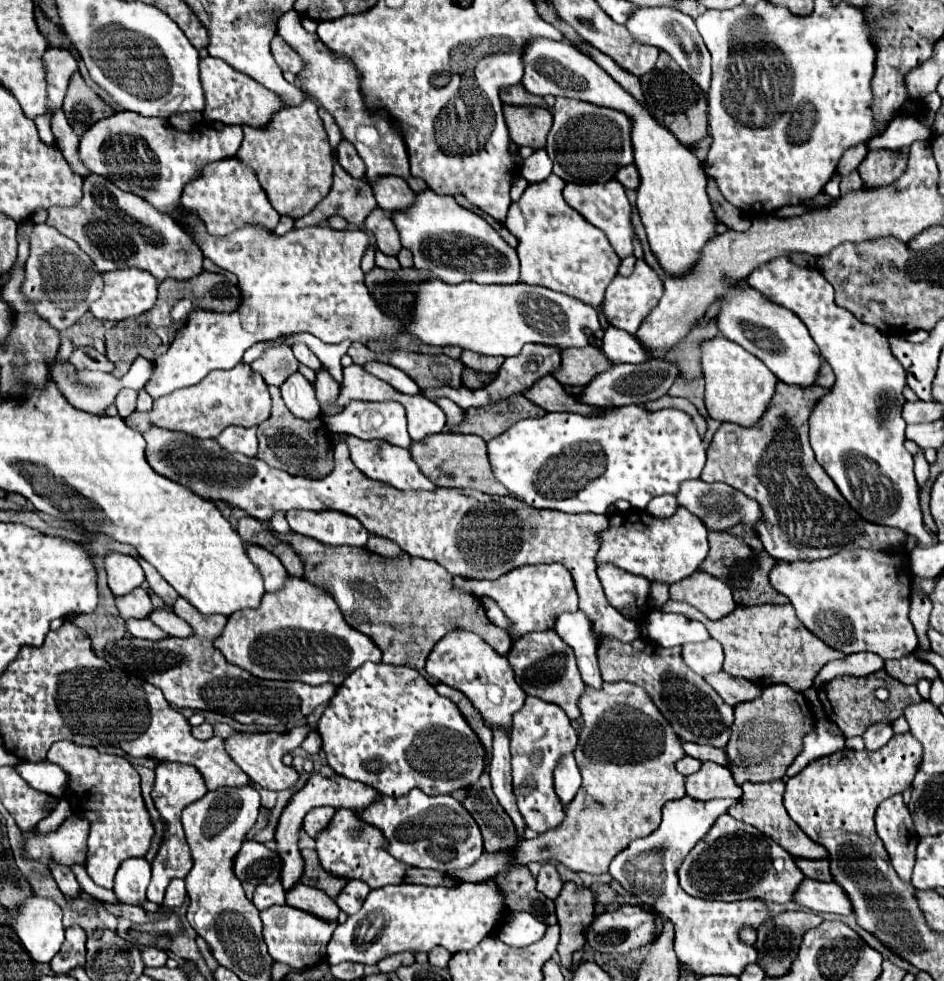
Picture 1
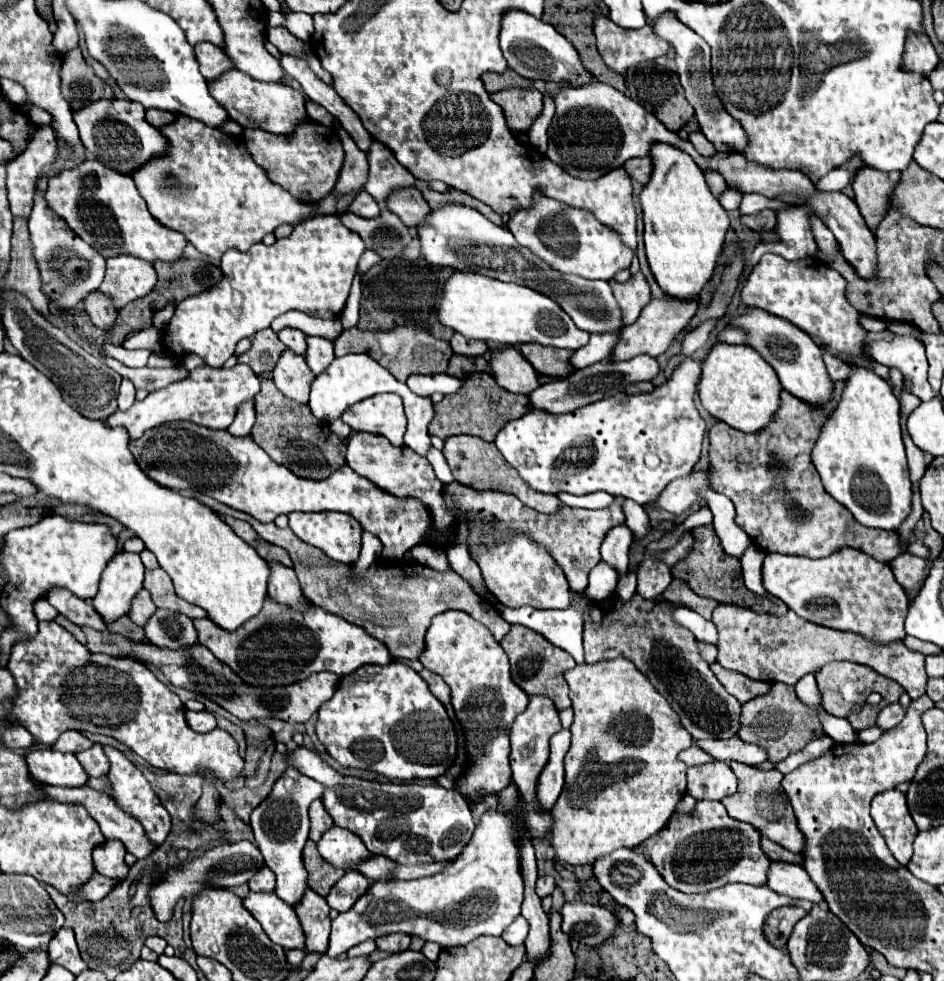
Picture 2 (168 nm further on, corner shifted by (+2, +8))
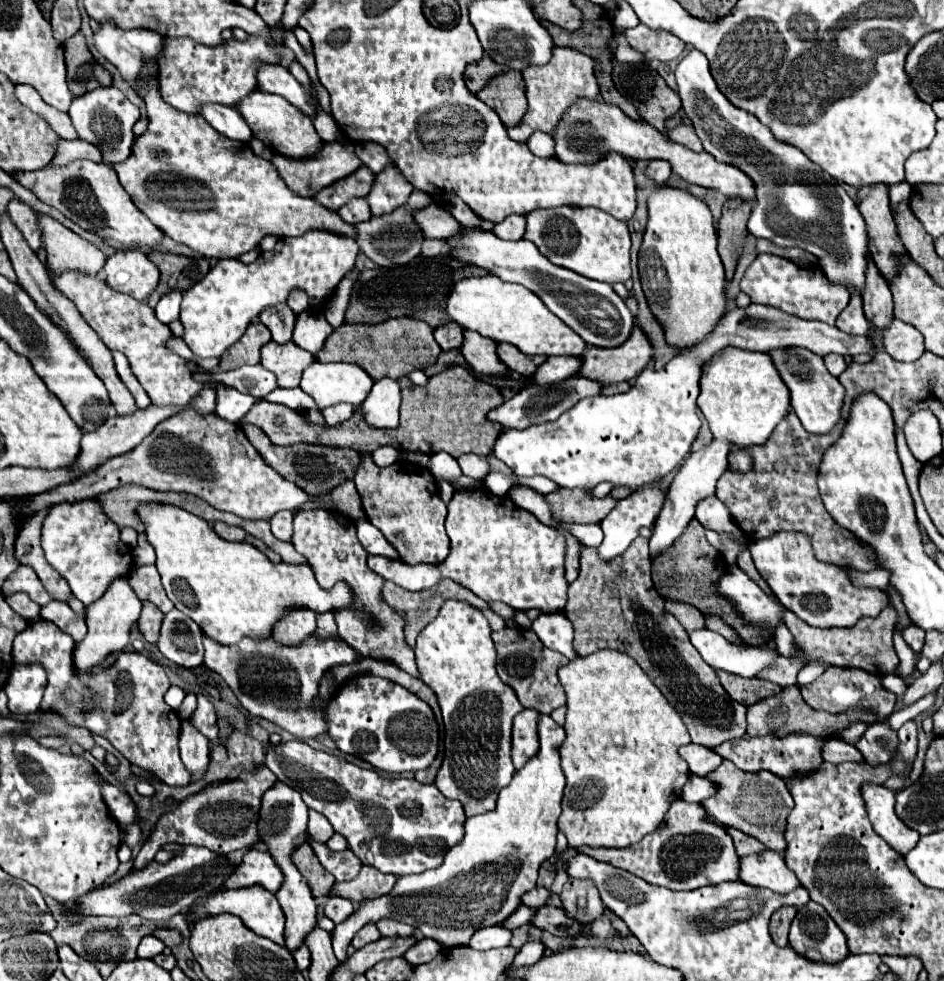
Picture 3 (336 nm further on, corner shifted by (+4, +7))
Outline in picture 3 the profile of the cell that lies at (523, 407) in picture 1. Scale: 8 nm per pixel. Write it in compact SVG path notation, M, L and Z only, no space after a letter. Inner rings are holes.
M451 367L445 369L439 375L433 375L427 383L427 387L415 387L415 389L403 389L403 403L401 403L401 423L397 429L375 429L369 427L363 417L359 415L359 409L355 409L355 415L335 427L319 427L305 421L305 417L285 405L279 403L255 403L251 407L251 413L241 423L253 423L261 427L269 439L275 445L293 445L299 441L305 443L323 443L329 447L351 447L359 453L375 451L383 445L393 445L397 449L413 449L423 453L439 453L445 451L453 455L455 459L463 453L475 453L475 455L491 455L493 445L497 441L497 435L503 431L499 423L493 423L487 419L487 413L497 409L505 401L503 393L489 385L487 381L473 375L473 371L465 367ZM275 419L283 419L283 425L277 425Z

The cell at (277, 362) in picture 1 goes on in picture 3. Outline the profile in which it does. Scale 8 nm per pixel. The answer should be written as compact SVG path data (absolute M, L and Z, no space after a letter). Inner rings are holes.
M255 319L249 329L245 331L245 335L233 345L229 347L223 357L221 357L221 369L223 371L233 371L239 369L243 365L257 365L261 363L259 355L261 355L261 347L265 343L271 341L271 333L267 327L263 327L263 323L259 319Z

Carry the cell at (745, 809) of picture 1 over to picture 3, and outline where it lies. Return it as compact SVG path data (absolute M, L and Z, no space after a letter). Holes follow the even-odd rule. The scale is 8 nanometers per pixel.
M723 761L707 777L719 785L719 793L703 801L707 813L713 819L759 839L767 849L773 849L777 853L785 851L785 827L787 827L787 815L793 809L793 797L783 779L771 775L771 771L745 773L737 769L731 761Z

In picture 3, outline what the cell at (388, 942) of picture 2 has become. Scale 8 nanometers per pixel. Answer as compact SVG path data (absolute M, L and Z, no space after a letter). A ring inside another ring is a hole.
M381 919L377 923L377 929L379 929L381 937L409 937L414 932L413 927L399 923L399 921L393 921L393 919Z

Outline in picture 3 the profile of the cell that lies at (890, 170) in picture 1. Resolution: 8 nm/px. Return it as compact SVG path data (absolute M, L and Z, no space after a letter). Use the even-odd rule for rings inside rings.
M873 183L871 187L861 187L857 191L857 207L859 207L859 213L863 215L865 223L867 223L867 235L869 235L869 253L875 261L875 265L879 267L879 271L883 273L883 277L887 281L891 281L891 277L895 275L895 267L899 265L899 257L905 253L905 247L901 243L901 239L895 235L897 233L897 227L895 227L895 221L893 221L893 213L891 213L891 207L889 207L889 187L883 183Z

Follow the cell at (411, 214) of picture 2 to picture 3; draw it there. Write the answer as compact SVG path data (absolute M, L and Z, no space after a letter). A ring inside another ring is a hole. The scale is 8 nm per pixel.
M431 203L431 207L423 211L415 211L415 223L419 223L419 229L429 239L445 239L459 229L459 221L437 203Z

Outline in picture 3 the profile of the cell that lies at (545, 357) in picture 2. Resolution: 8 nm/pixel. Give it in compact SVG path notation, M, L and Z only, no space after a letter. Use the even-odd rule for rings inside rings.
M499 343L497 347L497 353L499 353L499 359L511 369L511 371L517 371L525 377L531 377L543 363L547 357L541 357L541 355L523 355L517 347L511 347L509 343Z

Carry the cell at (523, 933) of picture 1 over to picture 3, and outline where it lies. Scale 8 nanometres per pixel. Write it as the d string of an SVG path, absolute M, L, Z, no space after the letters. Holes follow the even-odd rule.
M485 927L485 929L479 929L469 945L473 949L495 949L495 947L507 947L511 945L511 937L513 937L513 931L507 929L507 927Z

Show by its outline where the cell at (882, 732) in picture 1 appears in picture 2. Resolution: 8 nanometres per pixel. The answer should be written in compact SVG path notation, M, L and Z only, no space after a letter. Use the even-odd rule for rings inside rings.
M899 702L889 704L889 706L885 706L885 708L879 712L877 726L879 726L881 730L889 730L889 728L897 726L897 724L903 720L903 716L905 716L905 708L903 708Z

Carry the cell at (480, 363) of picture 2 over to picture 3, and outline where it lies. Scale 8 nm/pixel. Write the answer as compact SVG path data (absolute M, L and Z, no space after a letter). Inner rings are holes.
M455 349L455 351L443 351L437 359L437 363L433 367L429 367L425 373L427 375L437 375L439 371L445 371L447 367L453 367L453 365L463 365L467 367L467 361L461 357L461 351Z

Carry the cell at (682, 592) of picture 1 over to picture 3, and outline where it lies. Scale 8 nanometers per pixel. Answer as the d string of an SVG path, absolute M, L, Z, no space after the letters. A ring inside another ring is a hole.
M665 601L665 607L669 613L673 613L681 621L681 625L689 633L705 627L705 617L697 607L691 607L689 603L679 603L679 601Z

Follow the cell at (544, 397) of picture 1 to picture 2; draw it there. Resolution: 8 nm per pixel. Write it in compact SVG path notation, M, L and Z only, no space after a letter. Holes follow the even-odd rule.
M511 346L491 350L489 368L495 382L509 392L529 394L529 390L539 386L539 374L529 366L529 362L525 362L525 358L521 358L521 352Z

